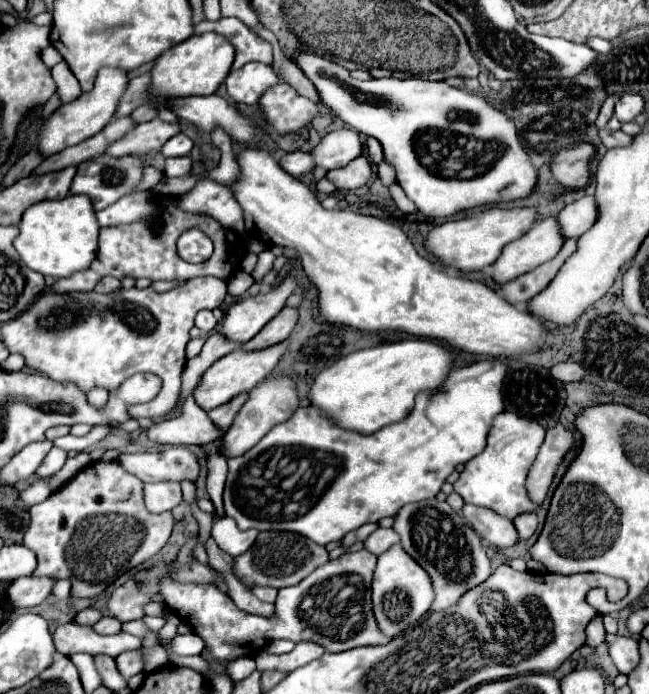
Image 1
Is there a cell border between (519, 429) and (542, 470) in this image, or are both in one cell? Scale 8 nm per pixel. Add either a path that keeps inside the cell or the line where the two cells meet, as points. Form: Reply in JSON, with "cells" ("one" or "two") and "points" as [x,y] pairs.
{"cells":"two","points":[[540,505],[532,502],[527,489],[527,477],[539,449],[544,443],[547,429]]}

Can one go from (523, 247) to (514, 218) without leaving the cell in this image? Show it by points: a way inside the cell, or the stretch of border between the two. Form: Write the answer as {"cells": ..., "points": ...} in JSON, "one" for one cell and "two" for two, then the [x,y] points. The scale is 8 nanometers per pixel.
{"cells":"two","points":[[489,269],[503,254],[503,249],[510,242],[527,234],[530,228],[533,228],[535,221],[539,219]]}

